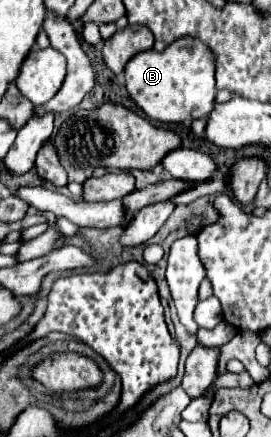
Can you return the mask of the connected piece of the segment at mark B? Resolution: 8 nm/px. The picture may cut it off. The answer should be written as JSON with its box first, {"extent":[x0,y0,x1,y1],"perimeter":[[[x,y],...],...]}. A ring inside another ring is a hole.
{"extent":[123,36,217,124],"perimeter":[[[189,36],[175,40],[163,52],[139,52],[139,56],[135,56],[131,64],[127,64],[123,76],[127,92],[135,100],[135,104],[151,120],[159,122],[179,124],[183,120],[207,118],[217,94],[213,54],[203,42]]]}

